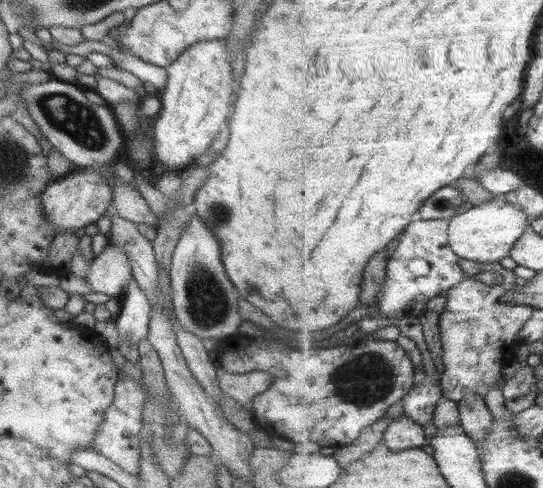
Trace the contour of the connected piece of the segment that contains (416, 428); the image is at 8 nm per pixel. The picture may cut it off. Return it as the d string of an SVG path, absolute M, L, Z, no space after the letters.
M401 416L388 425L383 433L382 442L395 452L420 448L426 443L424 426L416 423L411 417Z

